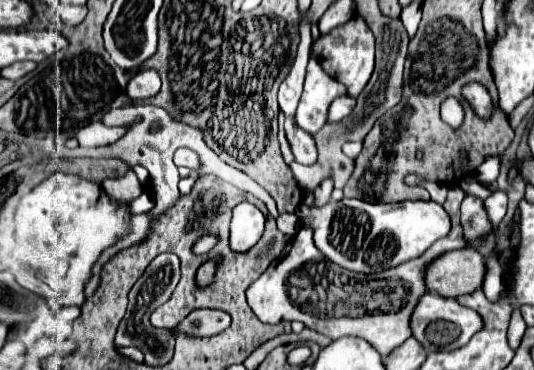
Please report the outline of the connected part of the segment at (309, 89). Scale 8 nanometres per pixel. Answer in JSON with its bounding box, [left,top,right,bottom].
[297,58,347,134]

